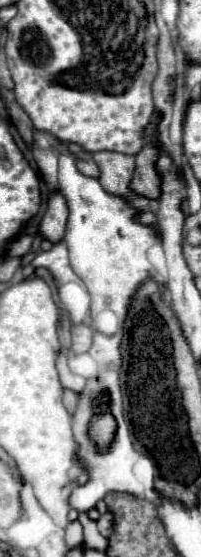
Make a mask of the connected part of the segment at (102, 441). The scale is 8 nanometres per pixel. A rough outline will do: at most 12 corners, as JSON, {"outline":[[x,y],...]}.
{"outline":[[103,410],[91,418],[87,432],[105,452],[113,442],[117,422]]}

